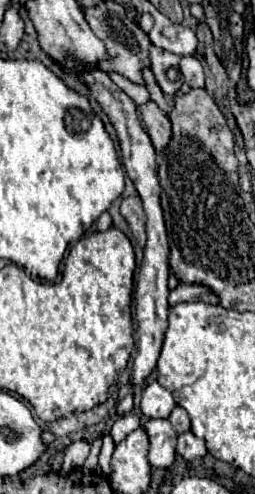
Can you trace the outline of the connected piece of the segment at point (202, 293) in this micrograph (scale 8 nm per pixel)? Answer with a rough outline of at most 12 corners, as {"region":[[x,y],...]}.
{"region":[[178,284],[170,308],[194,300],[218,304],[218,296],[198,284]]}

